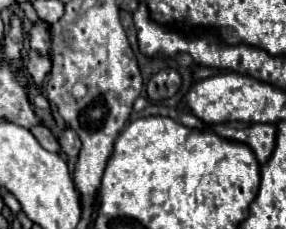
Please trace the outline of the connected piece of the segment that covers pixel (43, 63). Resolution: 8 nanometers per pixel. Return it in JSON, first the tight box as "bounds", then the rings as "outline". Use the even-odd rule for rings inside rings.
{"bounds":[27,51,51,85],"outline":[[[29,51],[29,61],[27,61],[27,71],[35,79],[35,85],[41,85],[45,75],[51,71],[51,61],[47,57],[37,55],[35,51]]]}

